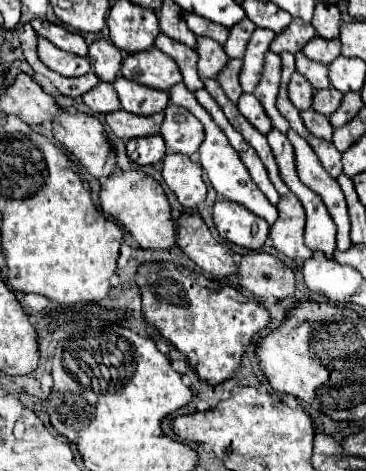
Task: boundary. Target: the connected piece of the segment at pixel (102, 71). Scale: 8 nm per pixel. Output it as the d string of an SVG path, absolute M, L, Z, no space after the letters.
M96 39L90 49L86 59L90 61L94 73L108 83L114 83L116 77L120 77L120 67L122 67L122 51L112 45L108 39Z

